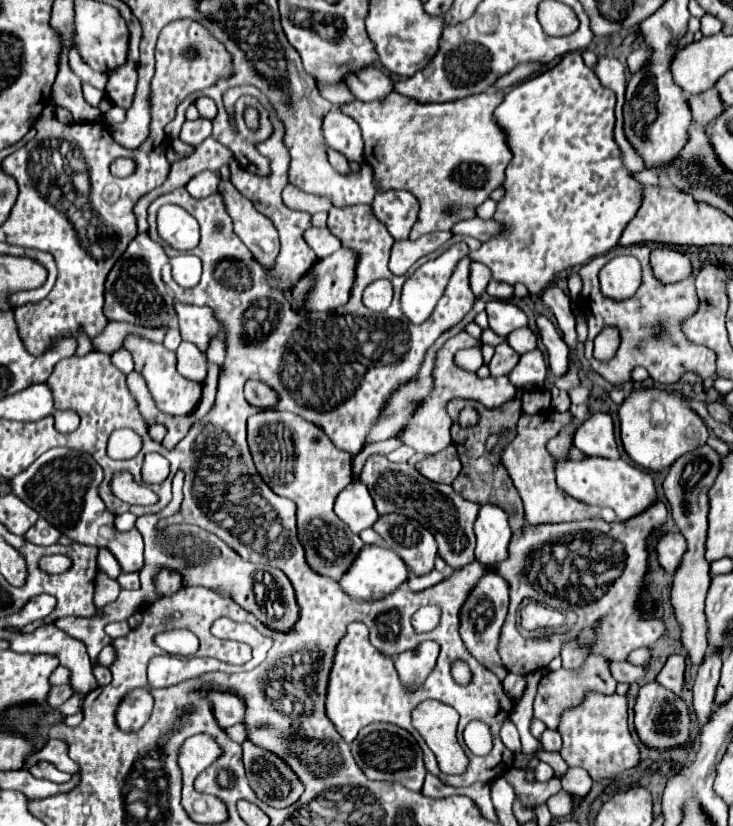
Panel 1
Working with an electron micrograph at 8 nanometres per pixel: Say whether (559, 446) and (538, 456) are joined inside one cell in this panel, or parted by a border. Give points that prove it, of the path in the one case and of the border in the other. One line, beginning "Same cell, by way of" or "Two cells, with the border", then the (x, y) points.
Two cells, with the border (573, 420), (557, 436), (549, 440), (546, 447), (551, 458), (554, 460), (557, 486), (562, 488), (569, 496), (575, 498), (575, 500)

